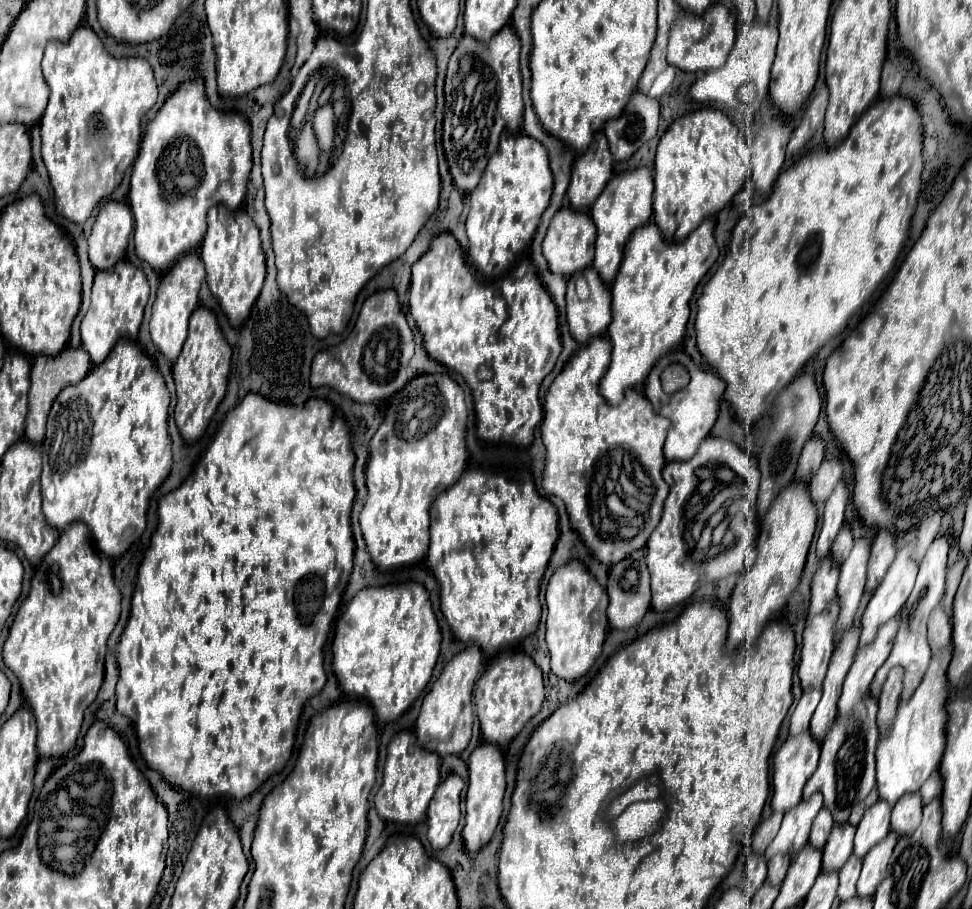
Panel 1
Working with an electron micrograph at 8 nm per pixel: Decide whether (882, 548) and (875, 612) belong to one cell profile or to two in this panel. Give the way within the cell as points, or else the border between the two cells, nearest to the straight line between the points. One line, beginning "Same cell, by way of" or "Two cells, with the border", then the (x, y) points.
Two cells, with the border (868, 597), (874, 594), (877, 586), (883, 581), (887, 570), (895, 561), (899, 548)

